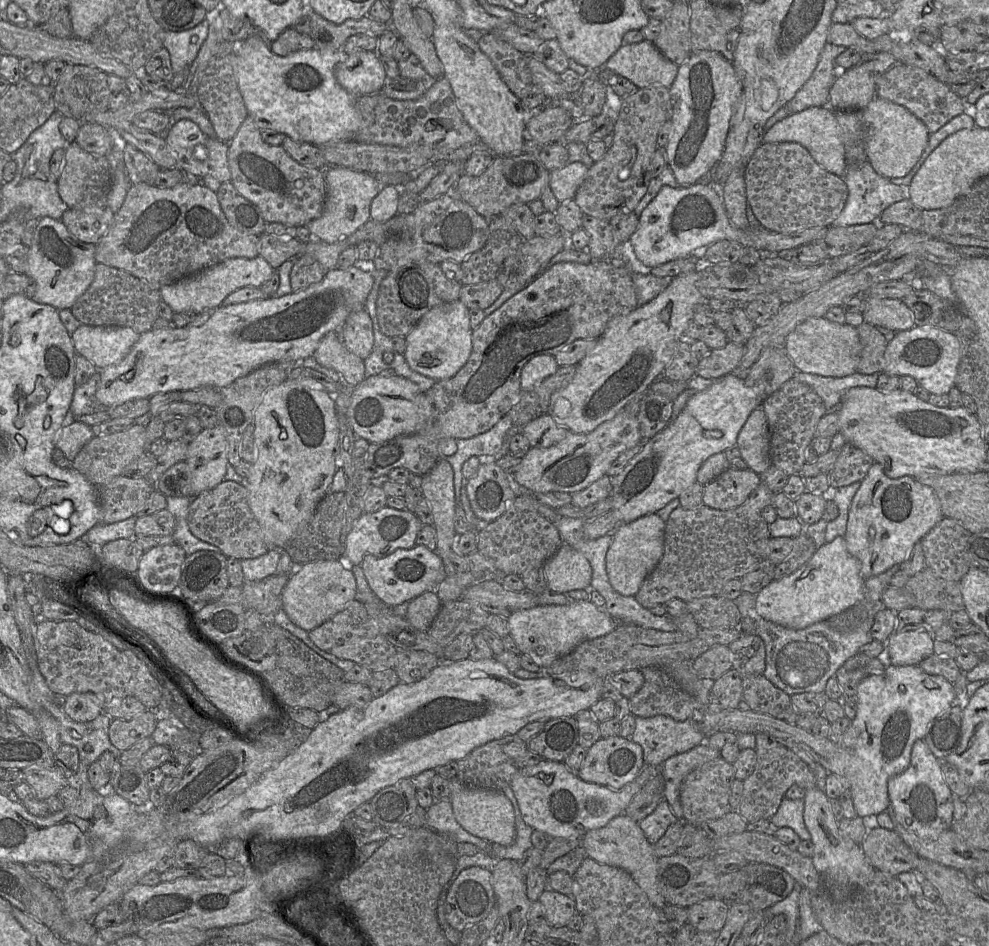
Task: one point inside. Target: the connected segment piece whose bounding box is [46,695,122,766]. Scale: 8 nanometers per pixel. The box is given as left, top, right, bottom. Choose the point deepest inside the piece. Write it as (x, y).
(91, 738)

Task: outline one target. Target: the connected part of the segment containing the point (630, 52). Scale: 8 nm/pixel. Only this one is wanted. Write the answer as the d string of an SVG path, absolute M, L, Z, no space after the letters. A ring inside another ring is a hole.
M642 40L639 43L622 44L620 48L607 60L605 68L632 81L638 88L661 85L669 88L678 72L678 65L674 64L655 47L653 42Z

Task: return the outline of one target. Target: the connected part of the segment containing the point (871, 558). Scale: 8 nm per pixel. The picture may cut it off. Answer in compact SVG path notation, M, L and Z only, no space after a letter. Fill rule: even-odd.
M876 462L856 492L849 508L843 538L848 552L860 563L864 580L904 562L916 543L944 518L934 490L911 476L891 479Z

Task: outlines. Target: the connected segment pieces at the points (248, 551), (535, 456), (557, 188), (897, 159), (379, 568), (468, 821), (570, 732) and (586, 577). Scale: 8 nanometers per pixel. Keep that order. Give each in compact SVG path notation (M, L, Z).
M224 480L211 490L191 499L188 510L190 531L200 540L215 545L230 558L239 560L257 558L271 548L265 540L248 504L248 491L244 484Z
M619 412L612 419L601 423L589 433L573 433L569 431L563 440L549 447L530 447L516 466L513 477L518 484L533 493L566 492L572 494L600 479L605 475L611 463L623 451L637 445L641 440L639 422L636 415Z
M573 162L563 168L550 171L549 187L559 203L574 199L588 170L584 163Z
M875 96L862 110L866 127L866 160L880 175L892 178L906 176L925 150L930 133L926 125L902 105Z
M415 545L410 549L398 549L383 558L367 555L360 567L373 593L389 607L409 602L425 592L436 593L436 588L446 577L441 558L435 551L421 545Z
M455 777L450 780L449 800L456 821L468 833L492 844L507 846L514 842L516 827L513 805L503 792L467 786Z
M559 717L544 723L543 729L527 741L527 749L550 761L563 762L579 742L575 717Z
M563 543L544 564L546 586L557 593L581 590L589 586L592 570L581 553Z

